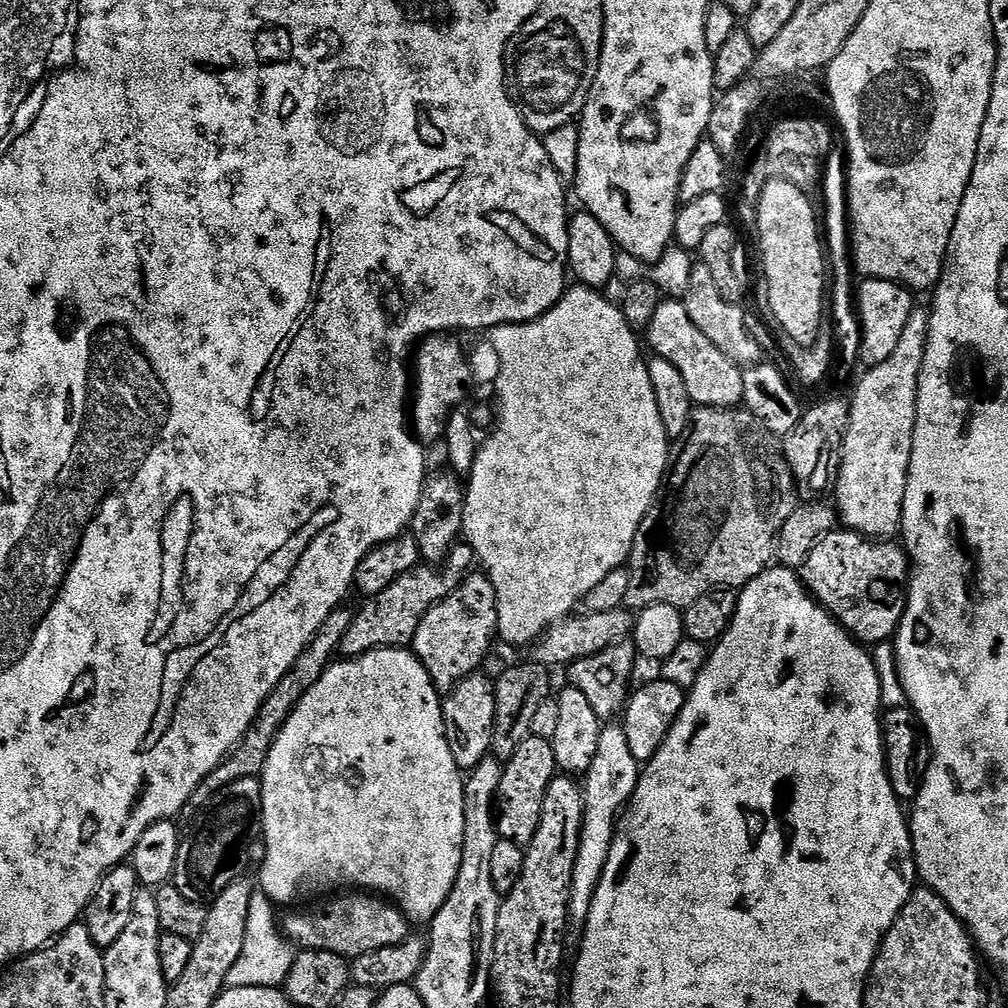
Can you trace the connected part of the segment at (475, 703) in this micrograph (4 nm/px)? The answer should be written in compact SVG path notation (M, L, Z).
M484 672L467 676L445 697L442 704L444 728L449 740L450 757L456 768L472 771L492 749L493 730L496 728L495 681Z

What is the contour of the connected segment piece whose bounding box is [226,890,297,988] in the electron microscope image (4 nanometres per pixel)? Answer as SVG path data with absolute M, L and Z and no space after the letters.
M253 891L248 918L246 936L238 962L230 966L230 974L226 974L228 988L238 987L281 987L287 983L297 951L292 942L284 936L279 923L274 920L275 905L264 892Z

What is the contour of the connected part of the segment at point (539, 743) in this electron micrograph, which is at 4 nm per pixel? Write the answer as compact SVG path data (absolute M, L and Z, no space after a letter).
M531 735L514 750L514 754L503 765L498 795L498 815L496 828L499 839L512 844L527 846L532 843L534 834L542 822L542 806L546 802L546 790L556 779L558 769L550 740Z

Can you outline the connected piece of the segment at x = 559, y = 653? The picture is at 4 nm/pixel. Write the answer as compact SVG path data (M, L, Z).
M627 607L608 608L605 612L588 612L585 616L569 615L544 629L544 635L531 645L531 659L545 666L552 664L572 664L599 656L618 644L623 644L632 635L634 616Z

